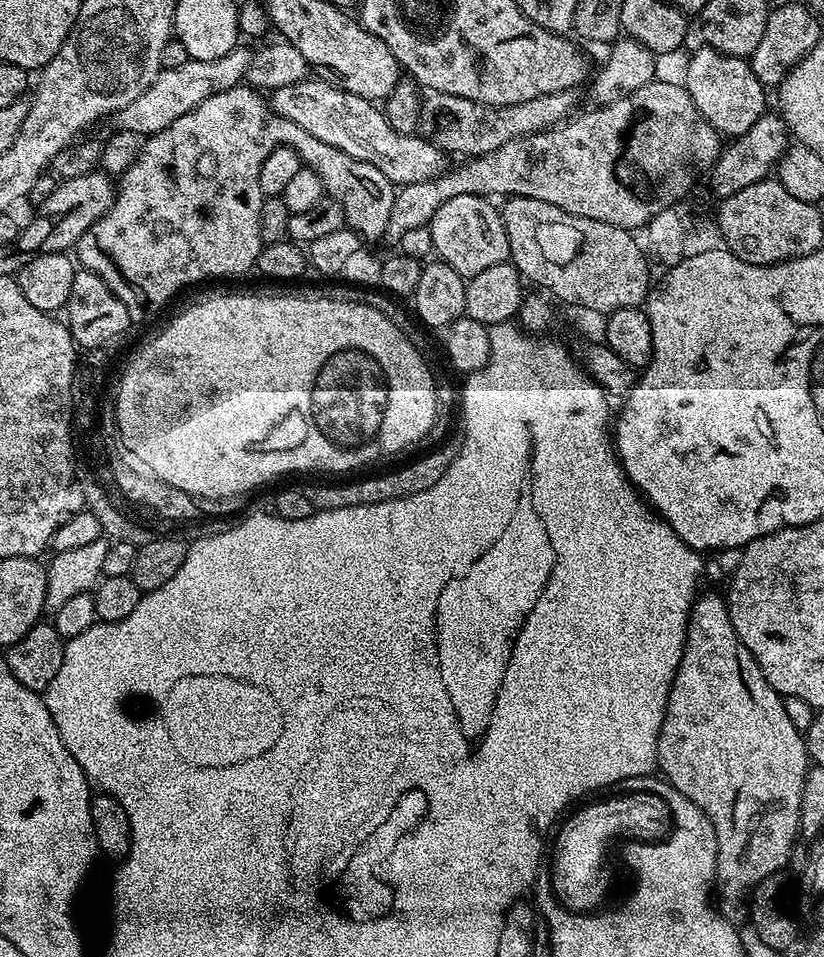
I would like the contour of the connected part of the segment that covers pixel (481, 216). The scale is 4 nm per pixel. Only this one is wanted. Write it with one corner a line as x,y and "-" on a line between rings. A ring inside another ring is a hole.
458,194
458,198
450,198
432,216
430,225
434,238
434,252
445,264
449,264
462,277
473,276
489,266
498,266
509,259
508,239
504,229
504,217
501,209
492,205
491,199
474,194

